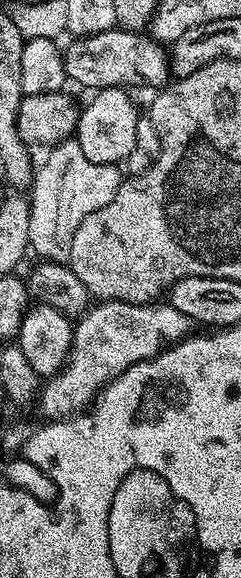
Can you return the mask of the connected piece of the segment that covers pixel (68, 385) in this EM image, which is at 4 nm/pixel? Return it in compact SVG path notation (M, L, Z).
M110 299L90 306L75 320L72 342L60 370L39 388L38 403L40 399L43 418L55 421L85 410L111 379L130 369L130 365L179 343L193 327L186 313L178 313L167 301L123 303Z

